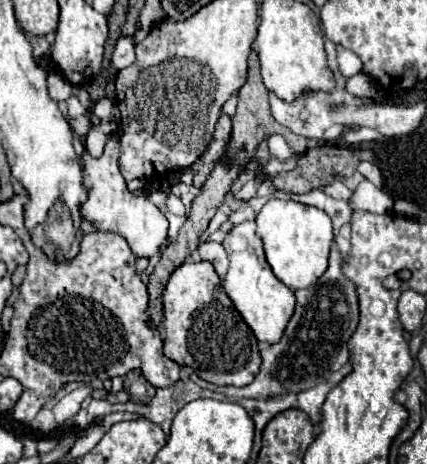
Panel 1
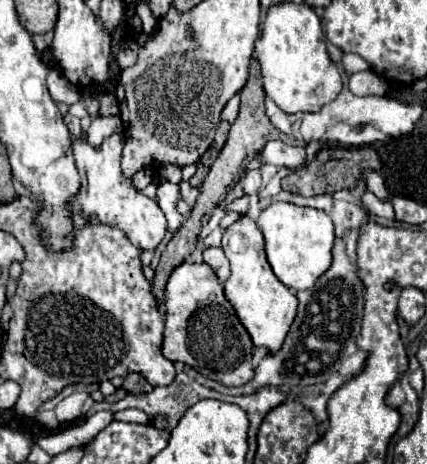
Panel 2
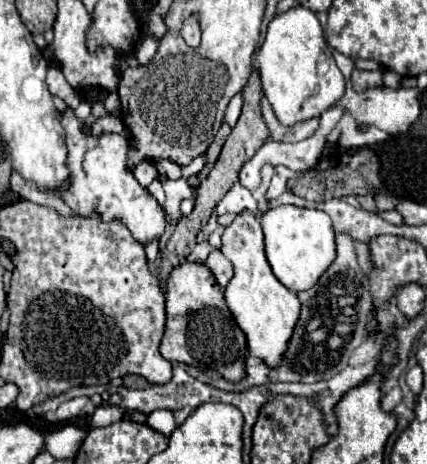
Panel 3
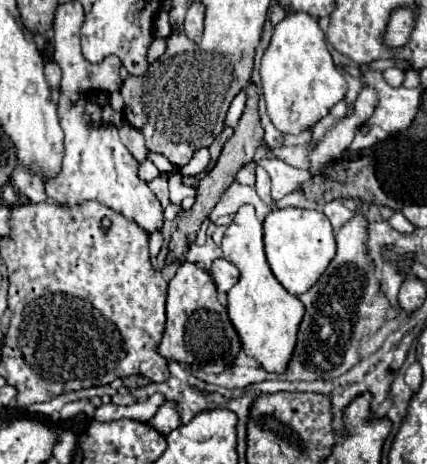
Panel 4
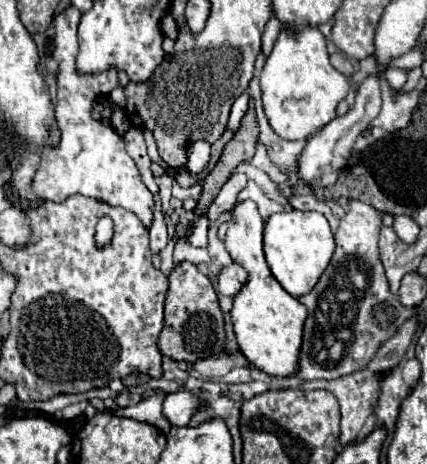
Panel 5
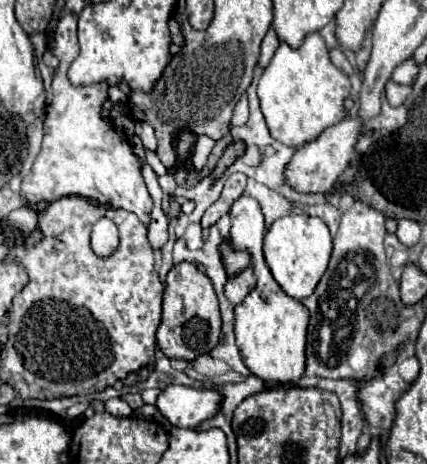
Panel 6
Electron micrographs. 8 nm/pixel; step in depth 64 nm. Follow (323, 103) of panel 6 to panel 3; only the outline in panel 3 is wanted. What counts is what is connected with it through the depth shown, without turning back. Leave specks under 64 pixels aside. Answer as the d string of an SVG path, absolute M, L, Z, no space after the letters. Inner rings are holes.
M294 6L274 14L256 60L264 96L270 100L278 120L286 126L320 116L344 94L344 76L332 58L316 14L308 8Z

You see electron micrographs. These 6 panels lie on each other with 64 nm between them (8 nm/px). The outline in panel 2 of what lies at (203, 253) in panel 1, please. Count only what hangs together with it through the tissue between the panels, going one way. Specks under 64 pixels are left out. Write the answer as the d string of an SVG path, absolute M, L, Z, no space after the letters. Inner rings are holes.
M210 246L210 248L204 248L202 256L204 256L204 262L212 266L212 270L220 278L220 282L226 282L226 278L230 276L230 264L228 264L228 258L226 258L224 250Z

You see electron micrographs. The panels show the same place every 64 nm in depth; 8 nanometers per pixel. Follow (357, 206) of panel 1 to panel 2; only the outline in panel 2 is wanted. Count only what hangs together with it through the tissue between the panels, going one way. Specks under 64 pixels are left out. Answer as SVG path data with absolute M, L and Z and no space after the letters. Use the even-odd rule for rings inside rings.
M366 190L366 192L362 194L362 206L364 206L366 212L370 212L370 214L374 214L374 216L378 216L378 218L384 218L384 220L388 220L388 222L394 222L394 220L396 220L390 198L382 200L382 198L374 196L370 190Z

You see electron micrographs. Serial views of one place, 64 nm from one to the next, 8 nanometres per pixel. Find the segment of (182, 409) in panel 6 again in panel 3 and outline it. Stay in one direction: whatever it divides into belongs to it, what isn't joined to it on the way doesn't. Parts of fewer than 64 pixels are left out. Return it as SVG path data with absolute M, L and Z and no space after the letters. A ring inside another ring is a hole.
M156 410L148 416L148 426L166 434L166 436L170 436L172 430L174 430L174 416L168 410Z

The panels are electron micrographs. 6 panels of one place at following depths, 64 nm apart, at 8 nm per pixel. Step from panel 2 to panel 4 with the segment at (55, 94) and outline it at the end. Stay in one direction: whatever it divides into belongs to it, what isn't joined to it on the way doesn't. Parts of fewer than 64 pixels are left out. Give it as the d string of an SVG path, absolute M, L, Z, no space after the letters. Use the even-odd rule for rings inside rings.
M48 62L44 72L46 72L46 80L48 80L50 88L60 90L60 66L56 62Z

